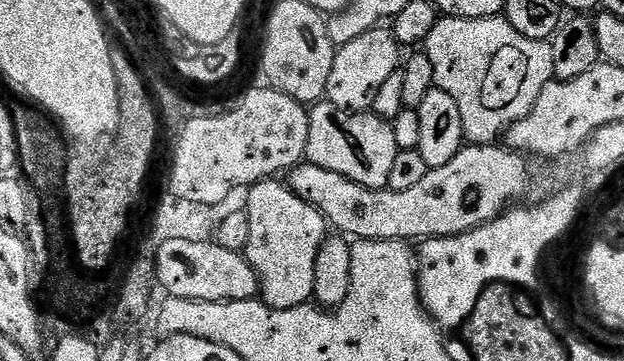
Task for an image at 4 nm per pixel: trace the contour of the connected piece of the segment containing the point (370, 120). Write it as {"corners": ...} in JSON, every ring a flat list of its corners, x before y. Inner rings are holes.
{"corners":[[319,102,309,109,308,146,305,159,309,163,344,174,365,188,385,188,388,174,400,151,394,125,381,120,370,110,344,110,329,102]]}

